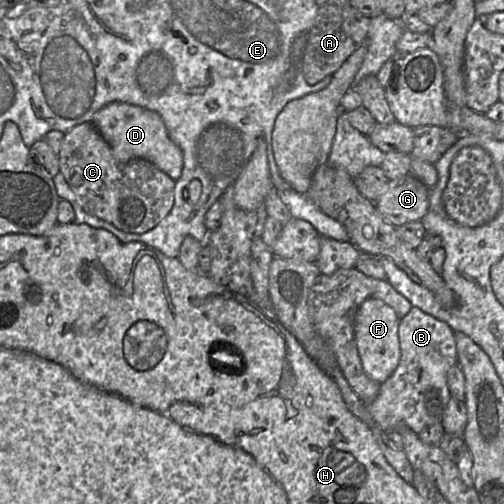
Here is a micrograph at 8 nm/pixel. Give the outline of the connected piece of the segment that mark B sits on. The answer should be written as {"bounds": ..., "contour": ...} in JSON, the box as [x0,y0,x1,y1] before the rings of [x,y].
{"bounds":[367,306,458,434],"contour":[[[413,306],[400,320],[399,342],[401,350],[399,365],[392,375],[380,384],[377,397],[367,404],[367,408],[375,423],[383,431],[406,427],[418,434],[430,425],[442,423],[447,404],[452,397],[447,384],[447,372],[452,366],[458,365],[455,331],[446,322]]]}

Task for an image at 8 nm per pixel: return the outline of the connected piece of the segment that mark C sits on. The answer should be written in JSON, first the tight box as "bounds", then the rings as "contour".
{"bounds":[58,122,175,234],"contour":[[[84,122],[64,133],[58,154],[60,174],[74,193],[81,208],[117,229],[142,234],[154,228],[174,204],[175,181],[145,159],[119,164],[109,144],[91,122]]]}

